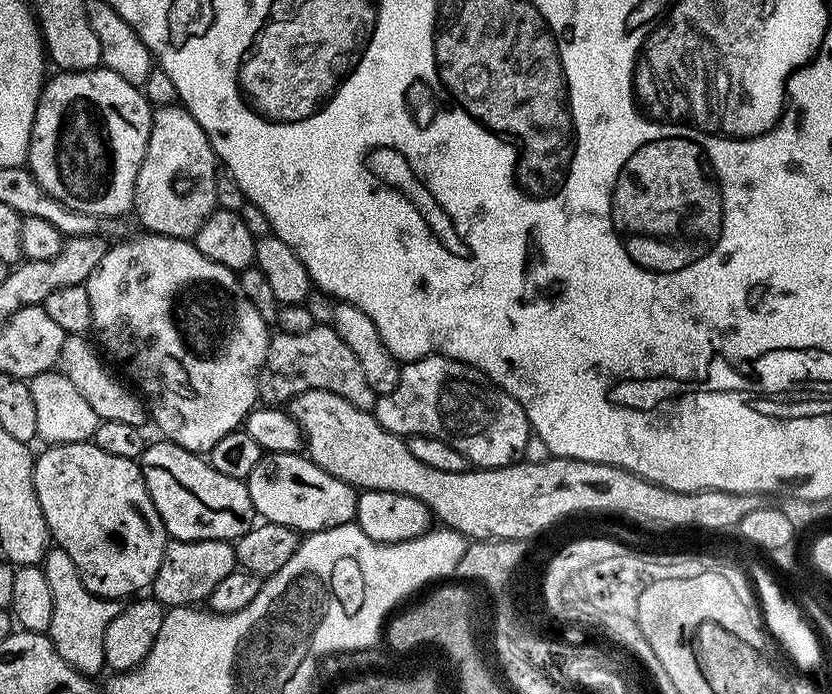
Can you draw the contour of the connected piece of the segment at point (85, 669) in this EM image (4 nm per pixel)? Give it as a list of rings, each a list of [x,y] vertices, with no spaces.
[[[55,546],[49,547],[43,558],[42,567],[46,574],[46,582],[50,586],[50,594],[54,598],[54,614],[50,614],[50,626],[46,635],[51,640],[54,650],[58,650],[60,657],[72,668],[77,668],[89,678],[95,677],[95,672],[105,667],[106,626],[110,626],[110,622],[114,622],[114,618],[120,613],[121,601],[103,600],[101,596],[86,590],[66,550]]]

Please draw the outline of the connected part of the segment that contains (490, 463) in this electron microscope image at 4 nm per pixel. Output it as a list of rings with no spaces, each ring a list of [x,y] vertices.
[[[439,354],[407,361],[400,369],[398,386],[394,386],[390,394],[377,396],[374,415],[378,423],[395,436],[429,436],[448,443],[476,468],[504,468],[507,464],[517,463],[524,455],[530,435],[526,410],[522,410],[518,401],[510,398],[510,394],[496,387],[472,365]]]

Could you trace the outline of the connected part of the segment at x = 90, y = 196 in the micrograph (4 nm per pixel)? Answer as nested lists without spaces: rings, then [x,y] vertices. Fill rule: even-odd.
[[[101,66],[92,68],[89,72],[60,72],[56,74],[53,80],[51,77],[40,90],[40,101],[36,107],[36,117],[34,118],[34,126],[32,127],[26,167],[42,186],[42,190],[46,190],[56,200],[60,200],[67,208],[73,208],[79,212],[85,212],[88,216],[97,218],[120,216],[127,208],[129,211],[133,207],[136,199],[136,179],[138,178],[138,170],[142,166],[142,158],[146,154],[153,111],[154,108],[143,91],[133,86],[130,82],[126,82],[126,78],[118,78],[118,74],[114,74],[114,70]],[[48,144],[56,144],[56,152],[51,152],[48,149]]]

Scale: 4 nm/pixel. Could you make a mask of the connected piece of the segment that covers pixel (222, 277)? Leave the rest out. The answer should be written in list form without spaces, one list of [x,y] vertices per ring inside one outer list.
[[[155,234],[143,235],[136,236],[133,240],[124,240],[121,244],[113,243],[102,258],[102,262],[90,274],[86,287],[92,311],[92,328],[100,335],[99,343],[101,345],[104,343],[108,347],[107,355],[121,360],[125,370],[136,379],[135,387],[142,393],[147,411],[150,413],[150,420],[156,423],[156,428],[160,431],[159,435],[170,443],[182,446],[191,452],[207,454],[212,451],[214,442],[226,438],[226,434],[237,431],[247,421],[248,413],[257,407],[256,379],[259,376],[261,379],[262,369],[268,358],[270,325],[263,321],[258,310],[251,304],[250,298],[246,298],[246,294],[242,292],[237,273],[206,257],[195,247],[191,239]]]

